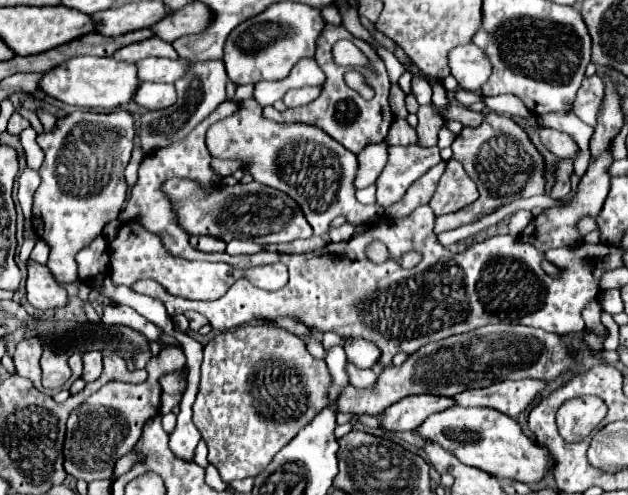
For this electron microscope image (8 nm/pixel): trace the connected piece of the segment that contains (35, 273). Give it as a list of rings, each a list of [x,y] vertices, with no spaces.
[[[28,259],[28,301],[36,309],[56,309],[66,305],[66,289],[54,281],[54,275],[46,265],[38,265],[38,261]]]

